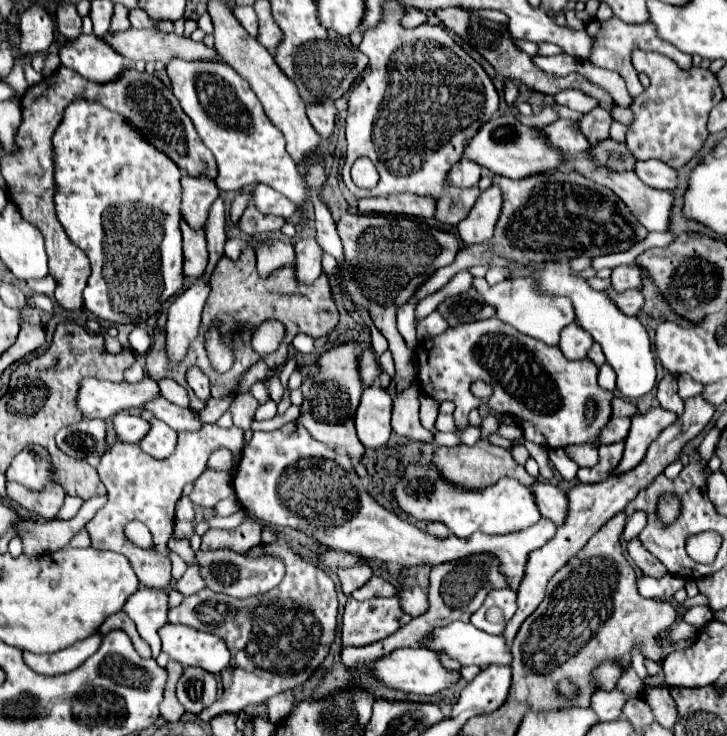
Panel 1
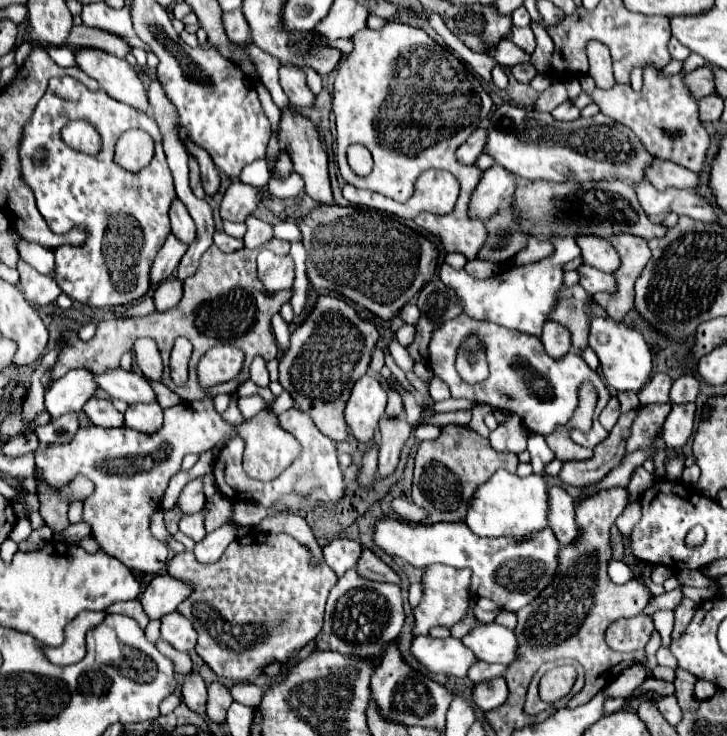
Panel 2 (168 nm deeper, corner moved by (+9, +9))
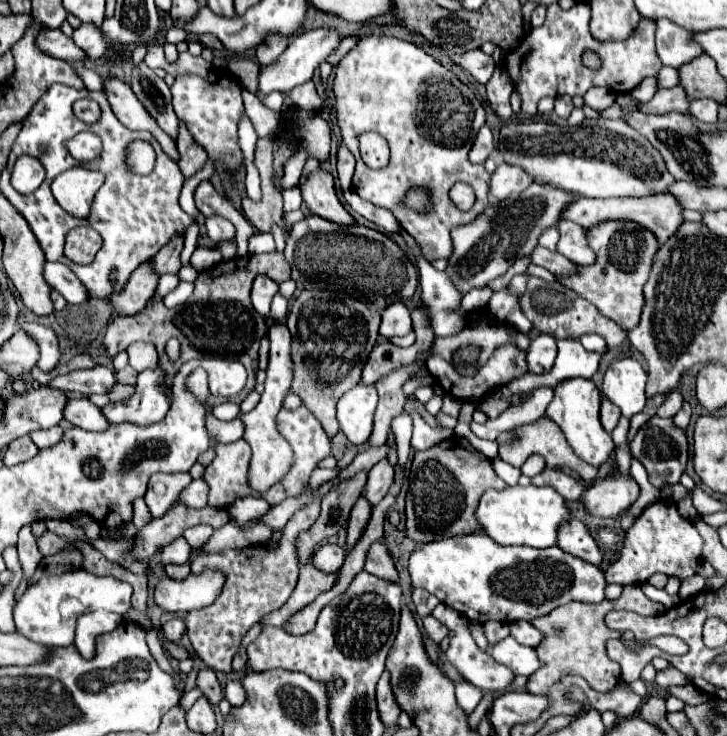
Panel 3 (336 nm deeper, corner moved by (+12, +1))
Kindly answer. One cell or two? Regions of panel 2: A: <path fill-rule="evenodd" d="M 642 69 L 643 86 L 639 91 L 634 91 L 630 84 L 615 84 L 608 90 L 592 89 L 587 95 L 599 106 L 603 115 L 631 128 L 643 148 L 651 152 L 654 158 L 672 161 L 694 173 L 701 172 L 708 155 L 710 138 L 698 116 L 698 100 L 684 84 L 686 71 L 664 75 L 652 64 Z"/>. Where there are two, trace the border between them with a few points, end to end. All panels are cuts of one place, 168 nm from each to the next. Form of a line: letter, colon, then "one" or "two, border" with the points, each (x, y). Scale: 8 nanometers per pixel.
A: one

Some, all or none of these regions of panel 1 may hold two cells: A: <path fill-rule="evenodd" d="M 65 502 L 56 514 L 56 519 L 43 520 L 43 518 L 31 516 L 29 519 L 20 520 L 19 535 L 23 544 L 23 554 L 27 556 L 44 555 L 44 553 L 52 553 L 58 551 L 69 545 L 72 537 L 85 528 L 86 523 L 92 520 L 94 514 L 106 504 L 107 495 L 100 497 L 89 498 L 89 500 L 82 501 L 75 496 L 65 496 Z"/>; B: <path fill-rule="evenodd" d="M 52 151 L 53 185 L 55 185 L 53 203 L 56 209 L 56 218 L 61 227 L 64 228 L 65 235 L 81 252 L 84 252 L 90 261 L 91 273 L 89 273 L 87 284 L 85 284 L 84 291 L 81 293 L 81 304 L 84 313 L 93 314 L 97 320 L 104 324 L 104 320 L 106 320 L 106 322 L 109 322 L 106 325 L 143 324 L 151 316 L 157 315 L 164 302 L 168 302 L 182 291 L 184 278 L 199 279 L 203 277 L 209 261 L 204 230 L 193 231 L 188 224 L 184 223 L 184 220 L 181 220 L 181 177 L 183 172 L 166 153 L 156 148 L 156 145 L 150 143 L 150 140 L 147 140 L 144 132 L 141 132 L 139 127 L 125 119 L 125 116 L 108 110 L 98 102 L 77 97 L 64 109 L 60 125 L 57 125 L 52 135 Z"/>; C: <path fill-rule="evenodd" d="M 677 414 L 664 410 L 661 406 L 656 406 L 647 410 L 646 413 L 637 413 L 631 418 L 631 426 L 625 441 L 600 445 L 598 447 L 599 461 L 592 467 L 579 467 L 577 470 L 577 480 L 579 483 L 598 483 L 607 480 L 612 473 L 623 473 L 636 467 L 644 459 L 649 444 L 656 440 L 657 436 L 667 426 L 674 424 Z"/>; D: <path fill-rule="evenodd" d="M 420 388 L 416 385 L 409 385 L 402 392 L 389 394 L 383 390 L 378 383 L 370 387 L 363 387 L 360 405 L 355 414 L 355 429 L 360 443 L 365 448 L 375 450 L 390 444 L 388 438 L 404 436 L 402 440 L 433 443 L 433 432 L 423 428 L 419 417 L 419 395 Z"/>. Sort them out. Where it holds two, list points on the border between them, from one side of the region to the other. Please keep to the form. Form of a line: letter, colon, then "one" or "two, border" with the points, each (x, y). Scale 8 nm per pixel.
A: two, border (83, 501), (71, 517), (65, 520), (56, 519)
B: two, border (181, 220), (181, 272), (184, 277)
C: two, border (625, 441), (621, 458), (613, 470), (614, 472)
D: two, border (393, 394), (390, 417), (390, 429), (393, 433)

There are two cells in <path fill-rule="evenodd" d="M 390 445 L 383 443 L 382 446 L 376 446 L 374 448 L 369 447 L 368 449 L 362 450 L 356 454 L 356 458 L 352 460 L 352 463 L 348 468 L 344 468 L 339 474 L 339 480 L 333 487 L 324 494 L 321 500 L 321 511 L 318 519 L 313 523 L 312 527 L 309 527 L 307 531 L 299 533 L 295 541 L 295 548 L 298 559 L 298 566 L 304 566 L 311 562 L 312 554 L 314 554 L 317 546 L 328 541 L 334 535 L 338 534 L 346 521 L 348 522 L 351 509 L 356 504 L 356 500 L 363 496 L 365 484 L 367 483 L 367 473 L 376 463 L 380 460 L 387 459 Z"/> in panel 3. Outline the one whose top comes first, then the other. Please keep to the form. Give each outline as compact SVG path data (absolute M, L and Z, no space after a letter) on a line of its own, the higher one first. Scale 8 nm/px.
M383 443L382 446L376 446L374 448L369 447L368 449L362 450L360 453L356 454L356 458L352 460L352 463L348 468L344 468L340 472L339 476L341 478L349 478L349 476L354 476L356 472L371 469L380 460L387 459L388 451L390 445Z
M362 470L356 472L354 476L349 476L349 478L339 477L338 482L324 494L321 500L321 511L318 519L316 519L315 523L313 523L312 527L309 527L307 531L299 533L295 541L298 566L304 566L311 562L312 554L314 554L317 546L338 534L338 531L344 527L346 521L348 522L351 509L354 507L354 504L356 504L356 500L360 498L360 496L363 496L365 484L367 483L367 473L368 471Z

